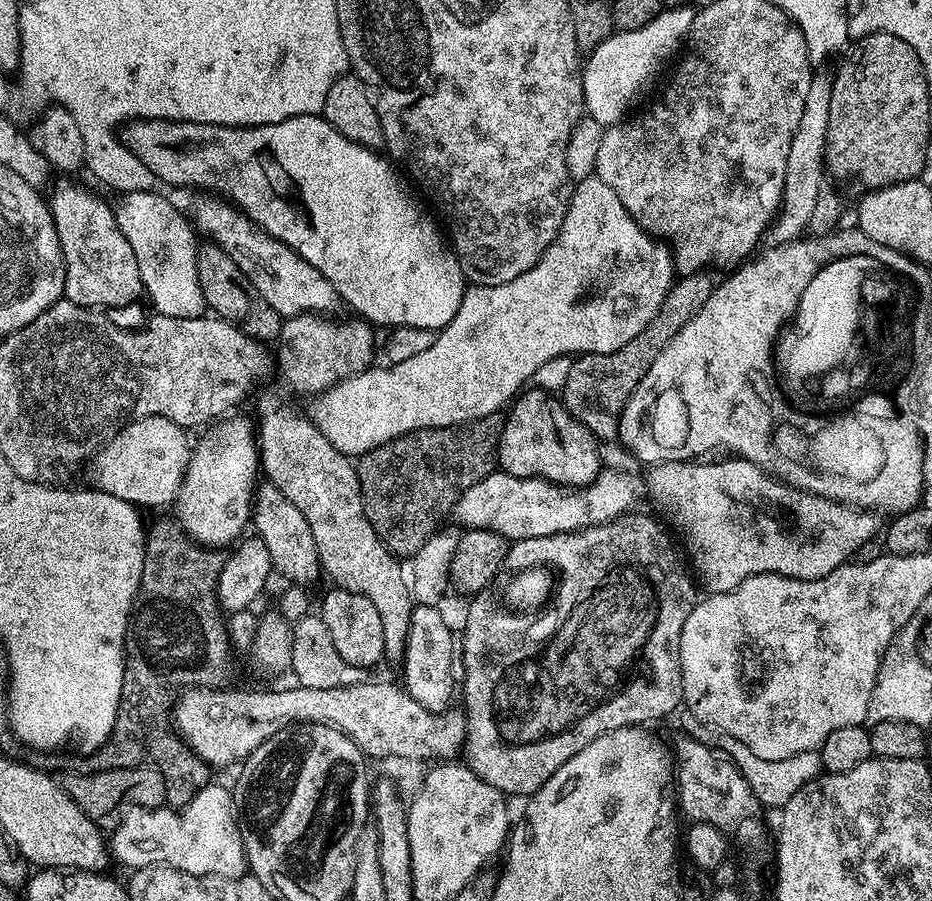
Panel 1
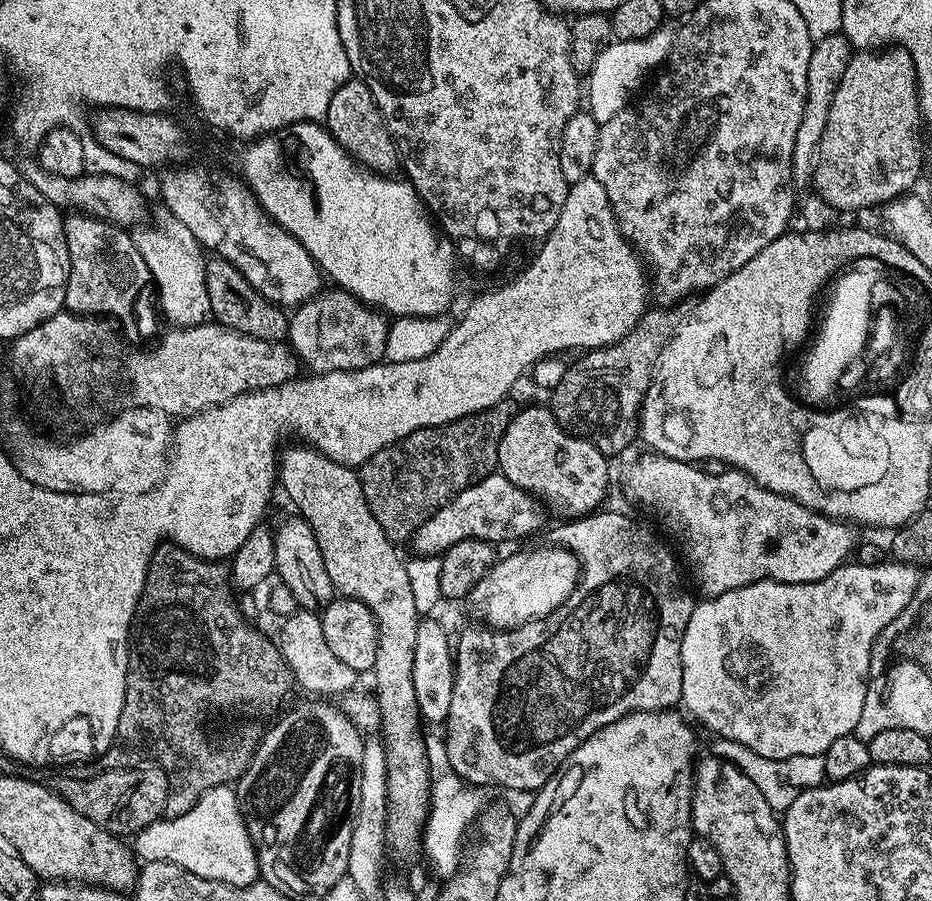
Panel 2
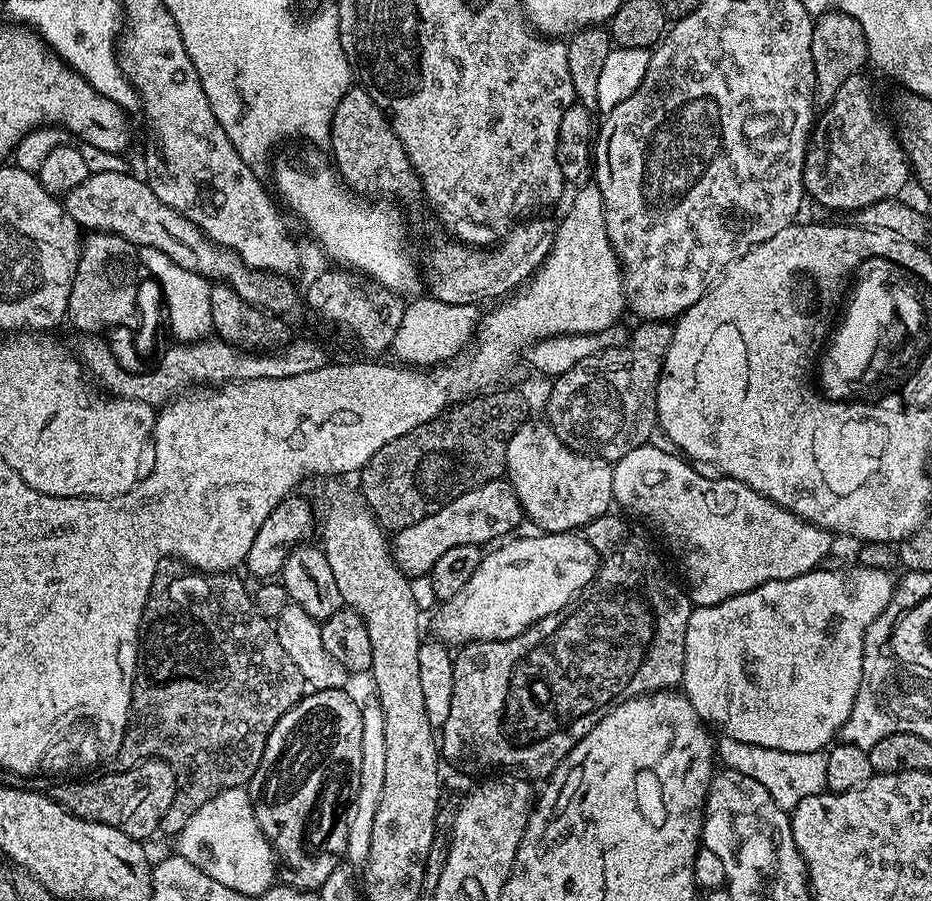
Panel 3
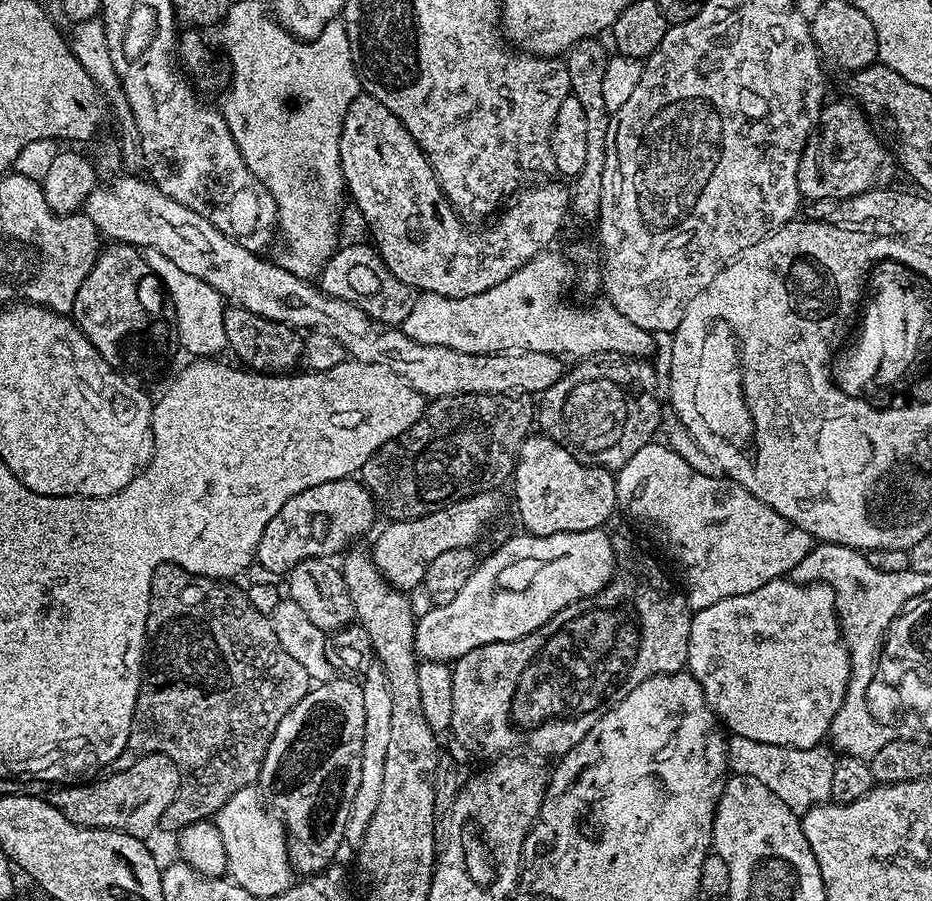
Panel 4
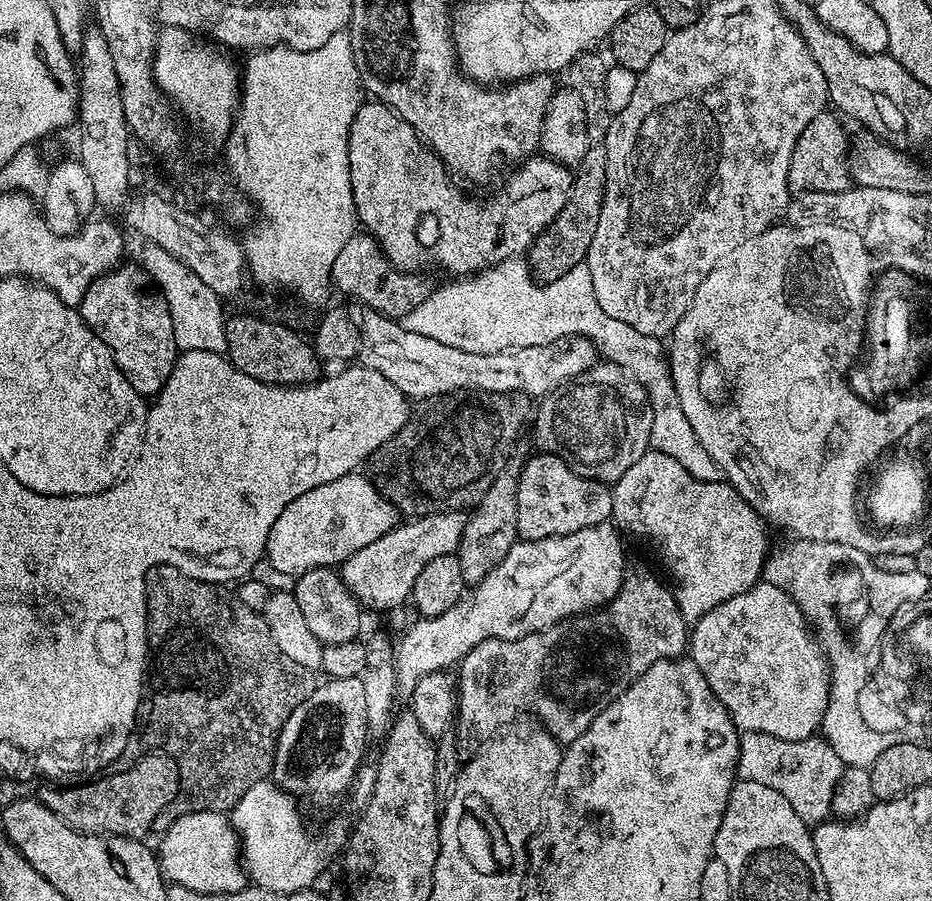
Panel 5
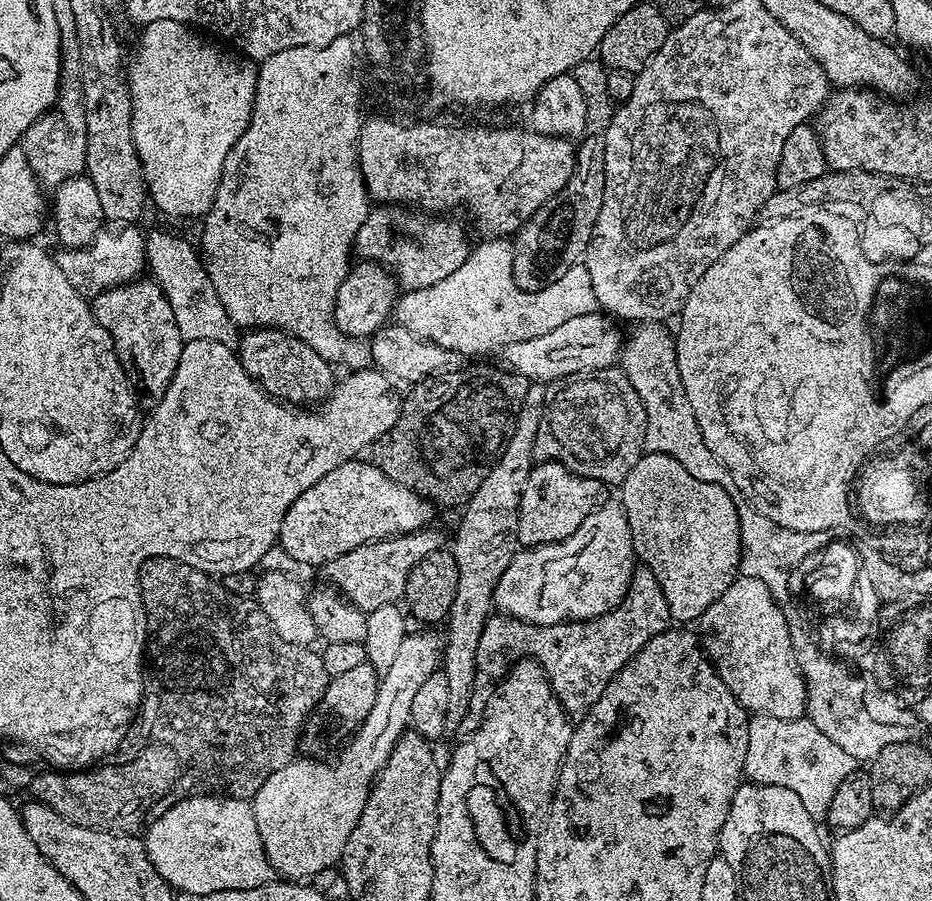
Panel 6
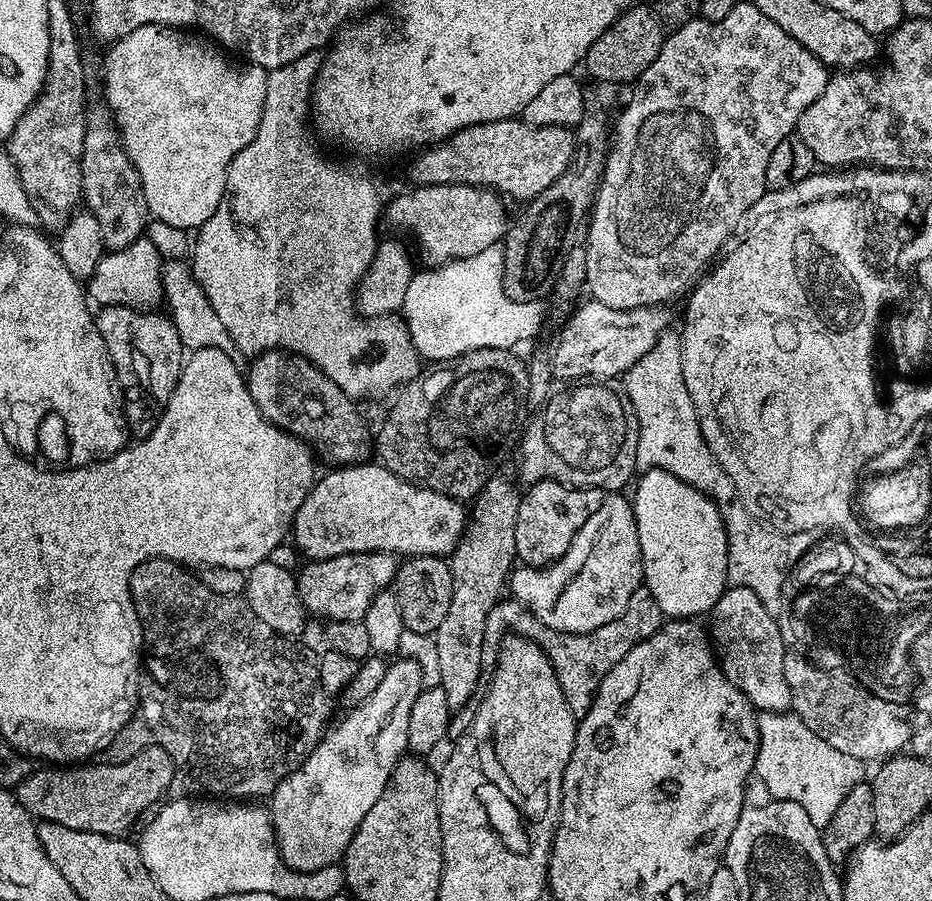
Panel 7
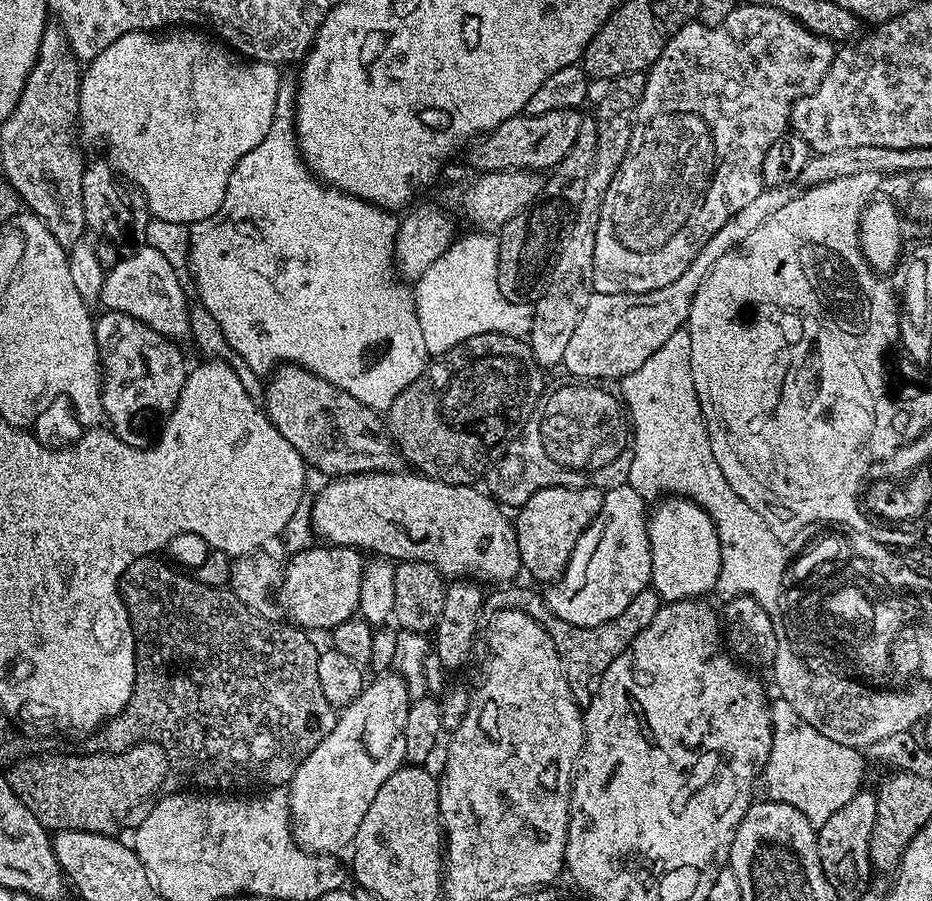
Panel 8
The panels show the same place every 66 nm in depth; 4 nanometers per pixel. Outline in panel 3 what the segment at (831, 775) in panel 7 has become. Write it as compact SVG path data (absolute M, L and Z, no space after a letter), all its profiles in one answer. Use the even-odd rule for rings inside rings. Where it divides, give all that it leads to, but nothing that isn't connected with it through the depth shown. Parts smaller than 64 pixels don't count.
M723 735L717 741L717 757L727 768L738 770L744 777L754 778L769 790L777 805L785 810L796 808L804 798L816 796L826 786L827 755L823 751L792 752L751 746Z

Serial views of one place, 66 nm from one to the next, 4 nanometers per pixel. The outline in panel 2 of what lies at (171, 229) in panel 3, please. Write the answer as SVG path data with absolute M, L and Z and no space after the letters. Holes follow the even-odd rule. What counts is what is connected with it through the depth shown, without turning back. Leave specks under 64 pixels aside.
M35 159L28 160L25 164L21 163L19 170L26 178L26 182L30 182L30 186L34 186L34 190L38 190L38 194L46 197L55 208L75 210L86 216L98 216L117 226L139 225L139 220L144 216L144 196L131 180L91 174L76 176L71 180L58 174L50 174L50 170L40 167Z

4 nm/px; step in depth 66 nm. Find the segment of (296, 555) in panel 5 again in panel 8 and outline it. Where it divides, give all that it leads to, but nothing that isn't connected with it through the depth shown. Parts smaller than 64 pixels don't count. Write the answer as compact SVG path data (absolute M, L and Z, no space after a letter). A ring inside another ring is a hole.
M412 470L367 472L357 476L332 478L327 483L316 496L314 528L319 539L321 536L324 539L321 541L329 545L359 548L369 553L372 551L377 557L393 562L426 562L437 568L445 578L471 578L476 582L489 580L492 584L500 584L503 580L512 580L516 575L521 575L515 523L487 491L479 492L479 487L431 480Z

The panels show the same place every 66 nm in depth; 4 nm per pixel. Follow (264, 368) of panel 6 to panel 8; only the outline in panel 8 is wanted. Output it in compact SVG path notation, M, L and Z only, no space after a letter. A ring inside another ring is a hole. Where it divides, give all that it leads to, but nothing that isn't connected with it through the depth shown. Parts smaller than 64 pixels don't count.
M296 364L279 365L267 377L262 395L262 407L268 413L268 421L298 450L305 465L325 472L325 477L339 478L342 476L357 476L367 472L398 472L402 468L402 457L396 441L386 431L385 421L377 409L358 402L346 390L326 382L320 376L315 376L310 370L299 368Z

